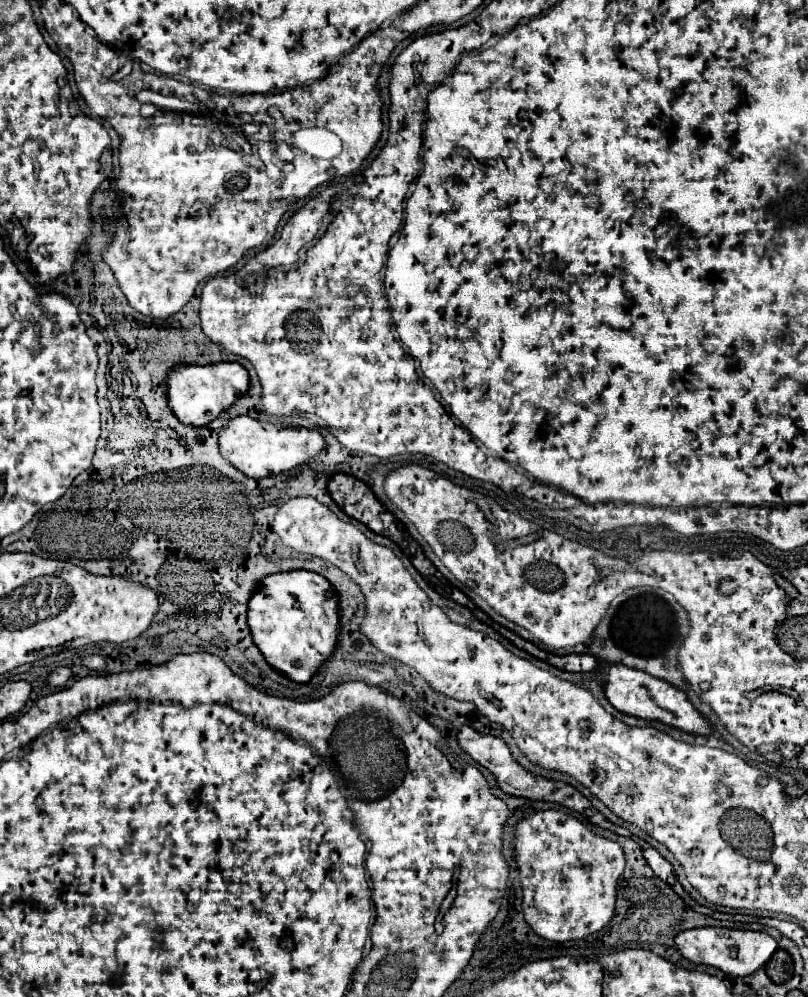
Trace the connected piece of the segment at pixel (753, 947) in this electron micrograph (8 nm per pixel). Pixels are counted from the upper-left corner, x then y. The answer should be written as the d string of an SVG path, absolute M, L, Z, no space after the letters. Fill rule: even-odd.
M692 928L680 932L674 938L674 942L686 960L720 968L730 976L754 974L770 960L770 956L778 948L776 940L770 934L752 932L752 930L732 930L732 928Z

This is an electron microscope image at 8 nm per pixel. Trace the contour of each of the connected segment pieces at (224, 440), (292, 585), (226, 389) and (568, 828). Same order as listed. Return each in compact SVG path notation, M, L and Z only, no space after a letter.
M238 416L232 418L228 424L220 428L218 434L218 446L220 454L236 466L242 474L250 478L266 478L270 474L286 472L302 464L304 460L310 460L312 456L320 454L324 450L324 438L316 430L308 430L302 426L282 424L282 422L258 422L250 416Z
M290 570L280 574L268 574L258 582L258 588L248 600L248 628L254 644L262 652L264 660L278 672L286 674L294 682L308 682L316 674L316 666L324 658L332 656L338 636L338 598L326 578L308 570Z
M218 362L218 364L206 364L206 366L184 364L168 370L164 382L168 388L168 406L174 412L174 416L182 424L206 426L214 418L218 418L222 410L230 408L238 400L240 392L246 392L248 372L244 370L244 366L236 362Z
M544 810L520 818L514 830L514 854L522 884L522 910L528 926L542 938L566 942L586 938L604 928L614 916L616 884L624 870L624 852L616 842L596 836L574 816L560 810Z

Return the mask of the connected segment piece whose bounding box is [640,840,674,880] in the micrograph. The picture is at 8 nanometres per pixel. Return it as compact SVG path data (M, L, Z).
M640 840L640 848L642 848L642 854L644 854L644 858L646 858L646 862L648 862L648 866L654 870L654 874L658 876L658 878L662 878L662 880L666 880L674 870L672 870L672 866L648 844L648 842L644 842L644 840Z

